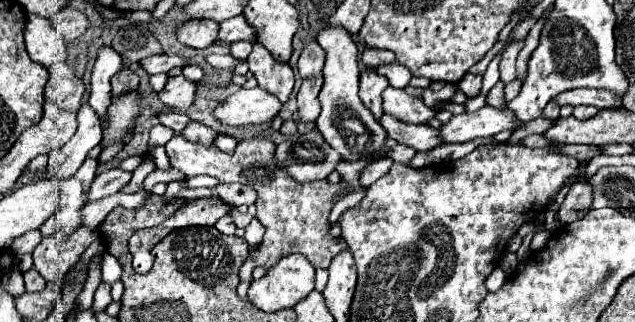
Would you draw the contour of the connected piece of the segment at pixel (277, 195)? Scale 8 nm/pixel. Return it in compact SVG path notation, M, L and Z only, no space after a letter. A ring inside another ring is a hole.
M175 135L167 145L167 157L171 161L171 167L185 173L187 177L195 175L213 175L221 183L245 183L251 185L257 191L257 219L265 225L265 235L263 241L259 243L259 251L251 255L241 271L239 279L241 281L251 281L251 271L255 265L273 265L277 257L291 255L291 253L301 253L305 255L313 267L329 267L331 259L345 249L345 241L333 239L329 235L329 211L333 207L333 195L343 187L339 185L329 185L327 181L313 181L313 183L297 183L293 181L285 171L275 167L273 153L275 145L269 139L251 139L251 141L241 141L235 149L235 153L223 153L217 147L203 147L197 143L187 141L181 135Z

